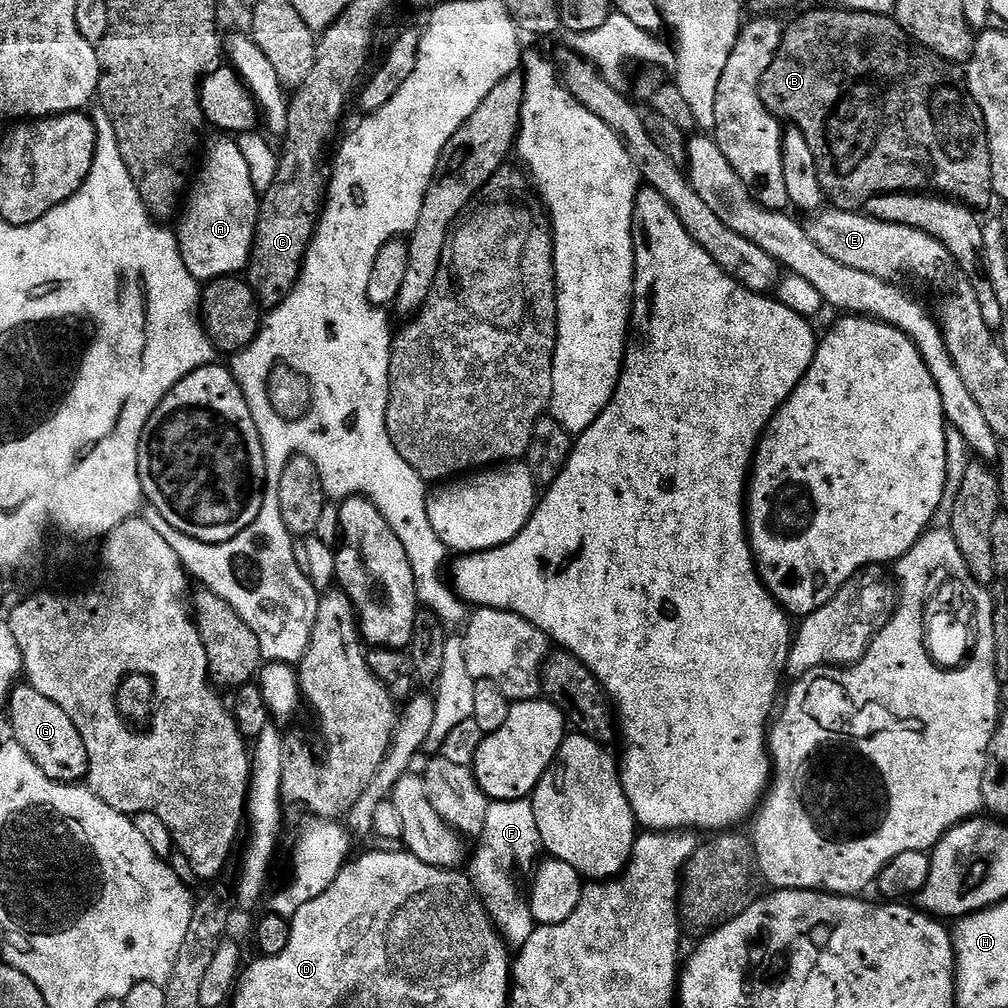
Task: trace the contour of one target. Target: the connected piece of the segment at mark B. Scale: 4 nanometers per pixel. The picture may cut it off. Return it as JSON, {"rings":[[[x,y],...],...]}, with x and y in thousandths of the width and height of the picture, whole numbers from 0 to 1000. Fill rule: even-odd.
{"rings":[[[836,6],[829,8],[806,8],[798,12],[785,25],[778,29],[778,37],[770,52],[768,62],[754,73],[754,100],[765,115],[779,124],[793,127],[794,132],[804,141],[804,150],[808,152],[808,165],[812,169],[812,181],[815,181],[818,199],[824,205],[840,210],[856,207],[865,194],[876,190],[922,190],[943,196],[965,208],[973,208],[986,198],[983,179],[983,153],[980,149],[979,127],[976,124],[975,111],[960,90],[957,76],[948,71],[941,61],[936,60],[921,48],[906,40],[884,15],[844,11]]]}

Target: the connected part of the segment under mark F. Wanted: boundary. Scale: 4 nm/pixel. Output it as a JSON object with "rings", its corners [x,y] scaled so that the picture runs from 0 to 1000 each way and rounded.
{"rings":[[[490,794],[485,797],[480,828],[475,830],[476,843],[468,855],[466,872],[472,890],[480,896],[501,937],[515,942],[526,935],[526,927],[534,920],[524,890],[512,878],[512,860],[524,857],[537,848],[534,815],[530,815],[530,800],[523,794]]]}

